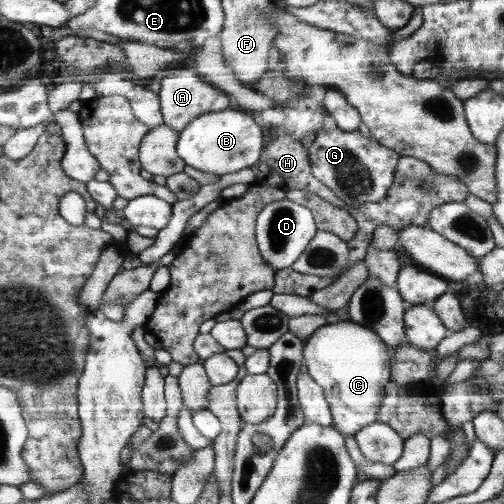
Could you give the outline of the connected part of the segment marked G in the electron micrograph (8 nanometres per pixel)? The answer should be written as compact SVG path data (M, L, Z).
M338 127L334 129L319 130L314 141L307 147L312 174L322 184L327 185L329 189L341 200L341 204L349 208L358 208L364 202L378 202L387 195L387 190L393 185L393 176L401 157L391 148L382 146L373 137L366 138L358 129L348 132Z

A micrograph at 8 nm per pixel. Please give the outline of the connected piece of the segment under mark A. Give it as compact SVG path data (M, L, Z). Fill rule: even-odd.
M170 68L162 75L159 101L163 124L183 132L195 118L207 112L218 112L228 108L228 96L222 90L212 88L210 83L202 82L192 68Z

